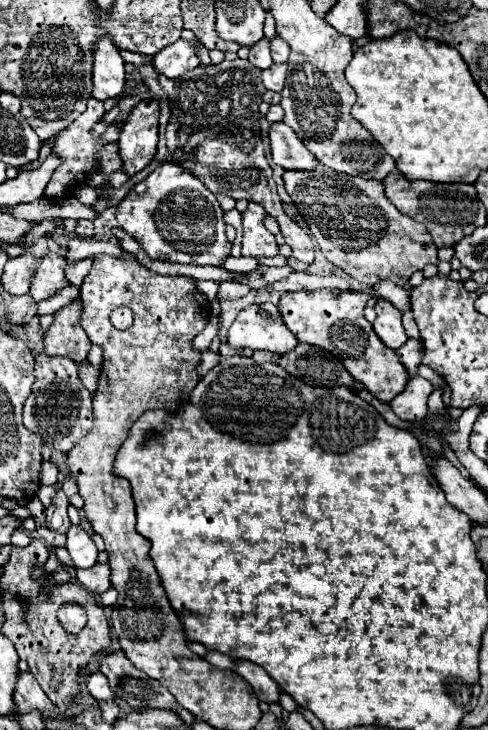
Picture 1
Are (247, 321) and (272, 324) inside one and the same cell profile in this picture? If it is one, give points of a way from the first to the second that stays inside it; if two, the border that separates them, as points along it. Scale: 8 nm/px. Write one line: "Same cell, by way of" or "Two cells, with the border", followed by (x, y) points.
Same cell, by way of (259, 321)

